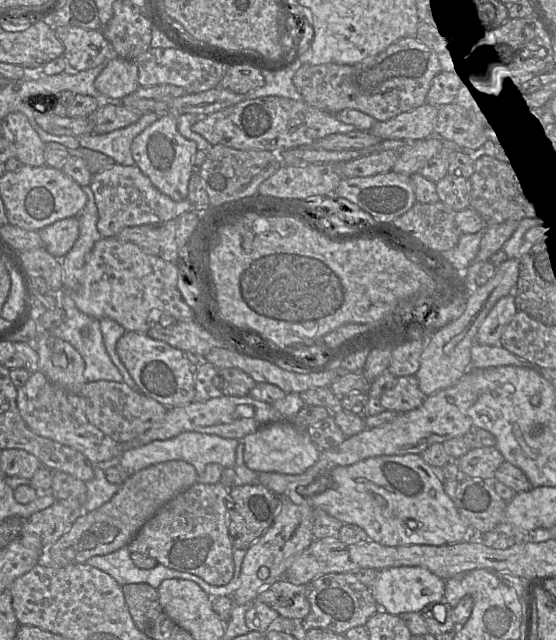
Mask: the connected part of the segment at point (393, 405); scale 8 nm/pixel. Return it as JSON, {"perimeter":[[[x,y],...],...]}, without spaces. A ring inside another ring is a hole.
{"perimeter":[[[415,375],[398,377],[396,384],[379,398],[386,410],[405,413],[420,407],[426,395],[420,390]]]}

